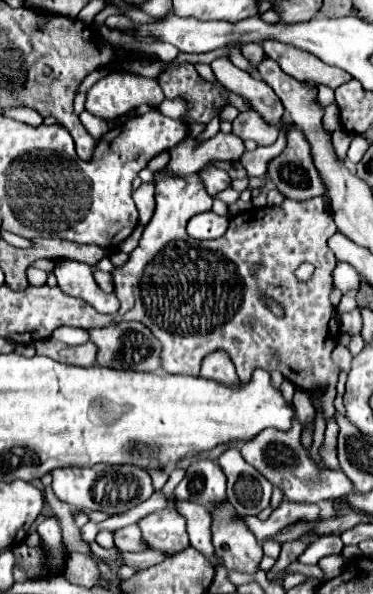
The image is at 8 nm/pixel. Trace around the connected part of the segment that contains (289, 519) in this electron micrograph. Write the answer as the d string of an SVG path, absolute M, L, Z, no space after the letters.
M281 501L281 505L271 513L267 521L261 521L257 517L245 517L247 527L255 533L259 541L277 535L281 529L297 523L297 521L313 521L315 511L307 503L293 503L293 501Z

